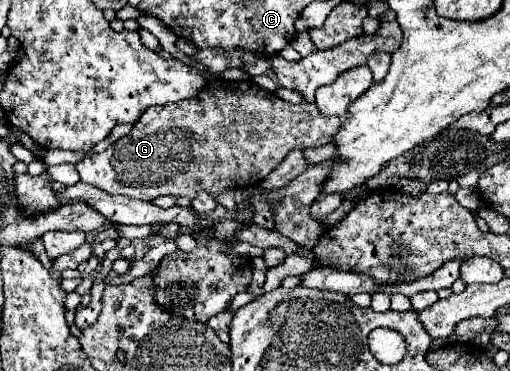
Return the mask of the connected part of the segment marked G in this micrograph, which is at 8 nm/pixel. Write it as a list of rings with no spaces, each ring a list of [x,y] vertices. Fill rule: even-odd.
[[[224,79],[210,81],[202,87],[198,97],[184,99],[168,105],[154,105],[134,123],[132,131],[110,145],[104,153],[88,155],[76,165],[82,183],[90,183],[110,195],[126,195],[132,199],[154,201],[156,197],[174,195],[188,197],[206,191],[218,195],[236,187],[258,185],[268,173],[272,173],[292,149],[322,147],[332,141],[342,121],[338,117],[324,117],[316,103],[292,105],[278,99],[274,93],[260,89],[252,81],[226,83]]]

